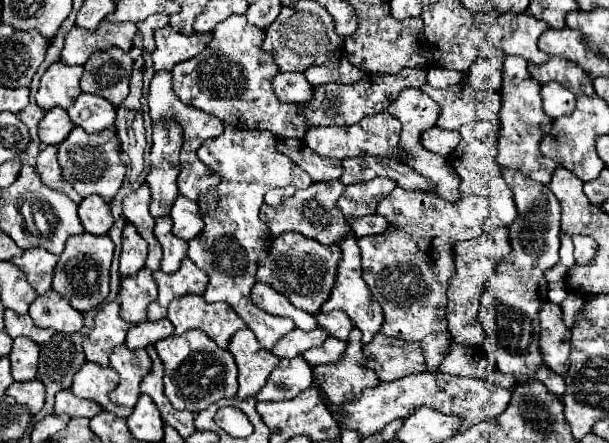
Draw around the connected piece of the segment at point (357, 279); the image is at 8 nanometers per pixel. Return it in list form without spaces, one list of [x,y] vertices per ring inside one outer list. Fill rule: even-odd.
[[[347,234],[347,238],[341,240],[341,250],[343,250],[343,258],[341,258],[341,264],[339,264],[339,272],[337,272],[337,282],[333,286],[333,292],[329,296],[329,300],[321,306],[321,312],[331,312],[331,310],[343,310],[353,326],[357,326],[361,332],[363,332],[363,338],[361,342],[367,344],[371,342],[371,338],[375,338],[375,334],[381,330],[381,324],[383,324],[383,310],[379,306],[379,302],[371,296],[371,290],[367,288],[365,280],[361,278],[361,252],[359,252],[359,246],[357,246],[357,240],[353,234]]]

